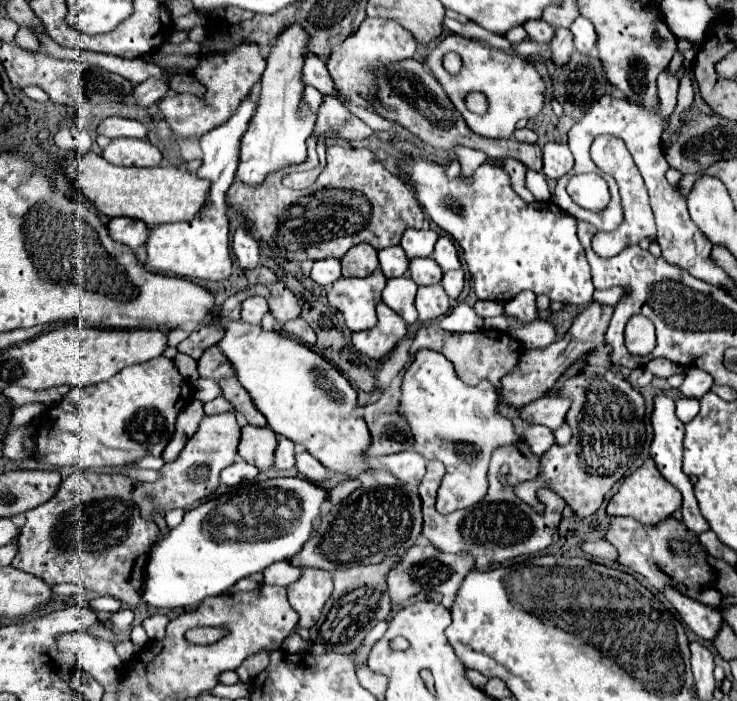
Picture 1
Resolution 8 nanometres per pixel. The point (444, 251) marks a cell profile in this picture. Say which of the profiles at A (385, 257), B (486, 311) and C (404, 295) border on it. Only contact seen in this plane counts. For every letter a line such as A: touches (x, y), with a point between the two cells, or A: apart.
A: apart
B: apart
C: apart

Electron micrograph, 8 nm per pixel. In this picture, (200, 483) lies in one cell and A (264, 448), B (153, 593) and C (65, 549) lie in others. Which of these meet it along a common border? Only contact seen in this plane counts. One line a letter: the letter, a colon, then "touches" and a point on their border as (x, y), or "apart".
A: touches (239, 440)
B: touches (196, 505)
C: touches (138, 505)

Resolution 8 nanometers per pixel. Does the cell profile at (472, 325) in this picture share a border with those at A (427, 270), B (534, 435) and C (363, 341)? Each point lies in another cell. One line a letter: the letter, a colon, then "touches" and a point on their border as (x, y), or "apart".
A: apart
B: apart
C: apart

